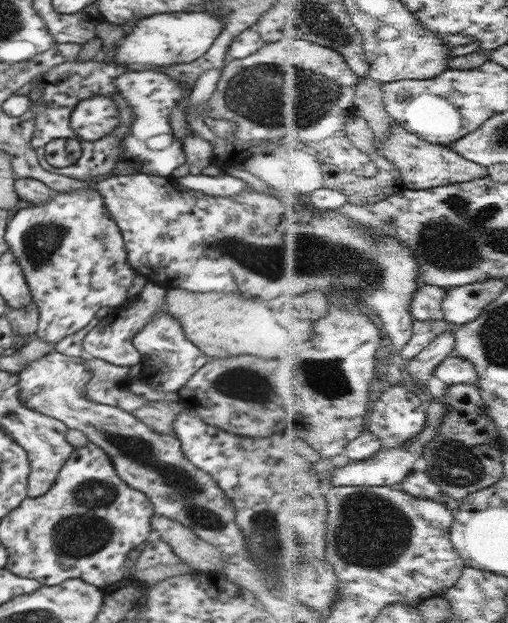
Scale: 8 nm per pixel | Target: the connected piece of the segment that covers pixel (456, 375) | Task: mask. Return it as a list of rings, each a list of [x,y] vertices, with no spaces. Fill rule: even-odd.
[[[457,354],[451,355],[439,366],[435,370],[435,376],[449,386],[455,384],[479,384],[481,386],[481,376],[477,366],[474,362]]]

